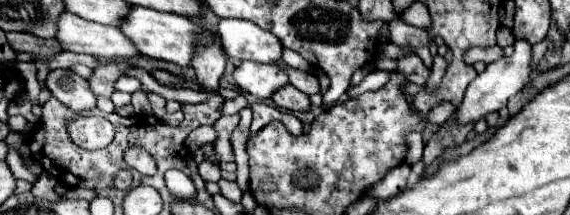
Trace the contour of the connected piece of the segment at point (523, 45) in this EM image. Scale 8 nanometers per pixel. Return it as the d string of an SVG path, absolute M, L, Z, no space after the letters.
M517 39L515 41L515 51L511 57L501 57L499 61L495 63L489 63L487 69L477 75L475 81L471 81L471 85L467 87L465 91L465 99L463 103L457 107L457 117L459 117L459 123L469 123L469 121L479 121L481 117L485 117L487 113L493 113L493 111L499 111L501 107L507 105L509 97L521 93L521 89L529 83L529 75L531 75L531 59L533 59L533 53L531 53L531 45L523 39Z

